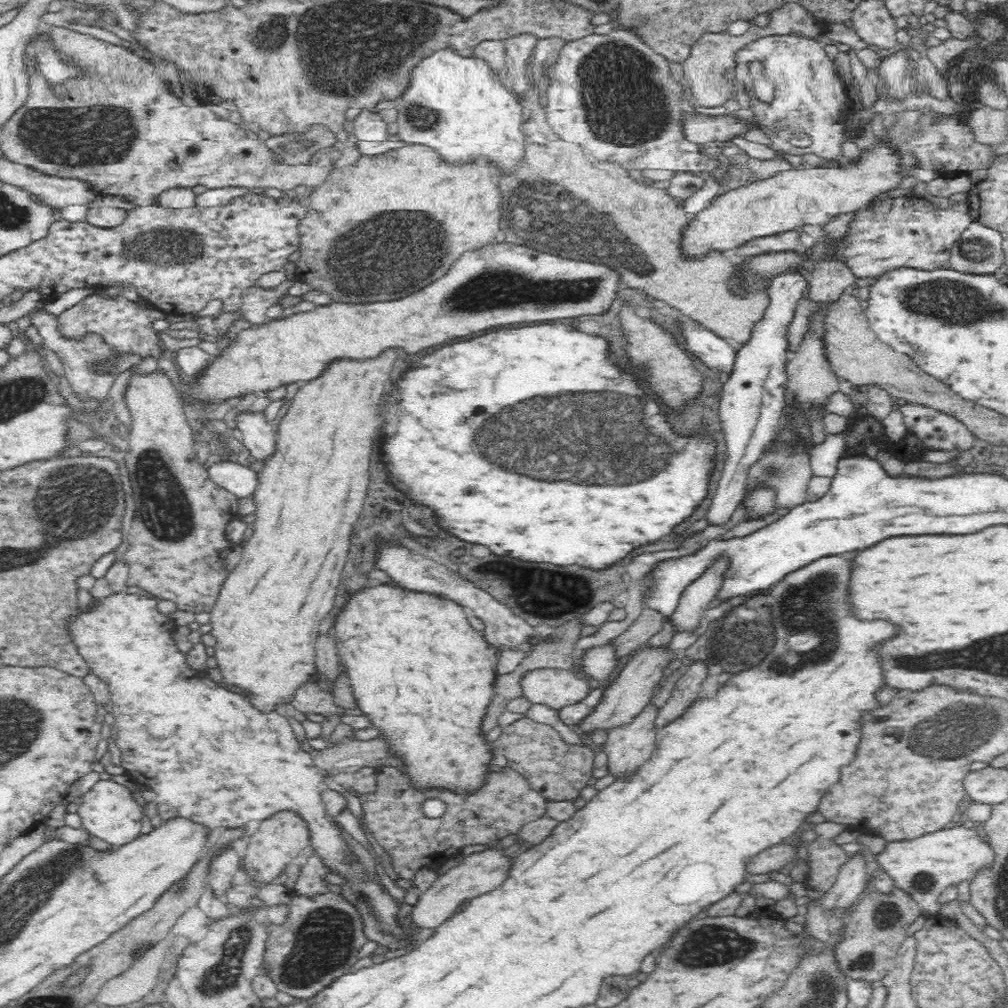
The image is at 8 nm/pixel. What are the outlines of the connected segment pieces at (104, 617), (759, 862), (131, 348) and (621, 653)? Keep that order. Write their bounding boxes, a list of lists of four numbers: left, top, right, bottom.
[[68,592,416,950],[747,843,798,875],[58,292,161,358],[609,609,663,660]]

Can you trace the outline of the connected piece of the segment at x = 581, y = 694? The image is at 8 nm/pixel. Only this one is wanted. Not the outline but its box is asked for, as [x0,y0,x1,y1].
[521,668,591,710]

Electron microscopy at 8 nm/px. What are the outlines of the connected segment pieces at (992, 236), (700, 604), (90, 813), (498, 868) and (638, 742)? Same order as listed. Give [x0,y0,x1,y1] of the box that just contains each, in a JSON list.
[[950,221,1003,273],[671,559,728,631],[78,780,144,847],[406,847,510,929],[602,702,658,778]]

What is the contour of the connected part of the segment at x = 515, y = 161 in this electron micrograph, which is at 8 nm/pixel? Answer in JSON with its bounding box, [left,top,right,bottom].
[393,48,524,170]

